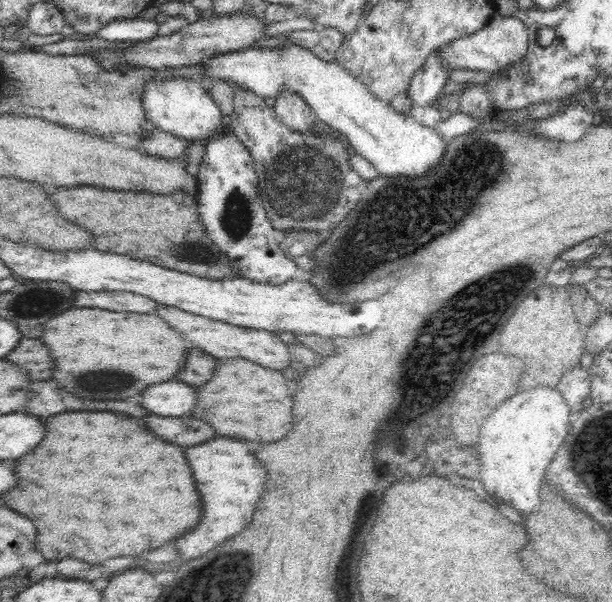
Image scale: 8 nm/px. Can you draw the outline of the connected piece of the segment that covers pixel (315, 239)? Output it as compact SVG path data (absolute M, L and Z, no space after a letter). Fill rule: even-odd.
M297 229L284 233L285 237L280 243L284 255L288 259L296 261L300 269L312 271L314 269L314 249L324 243L326 233L314 233L313 231L298 231Z

